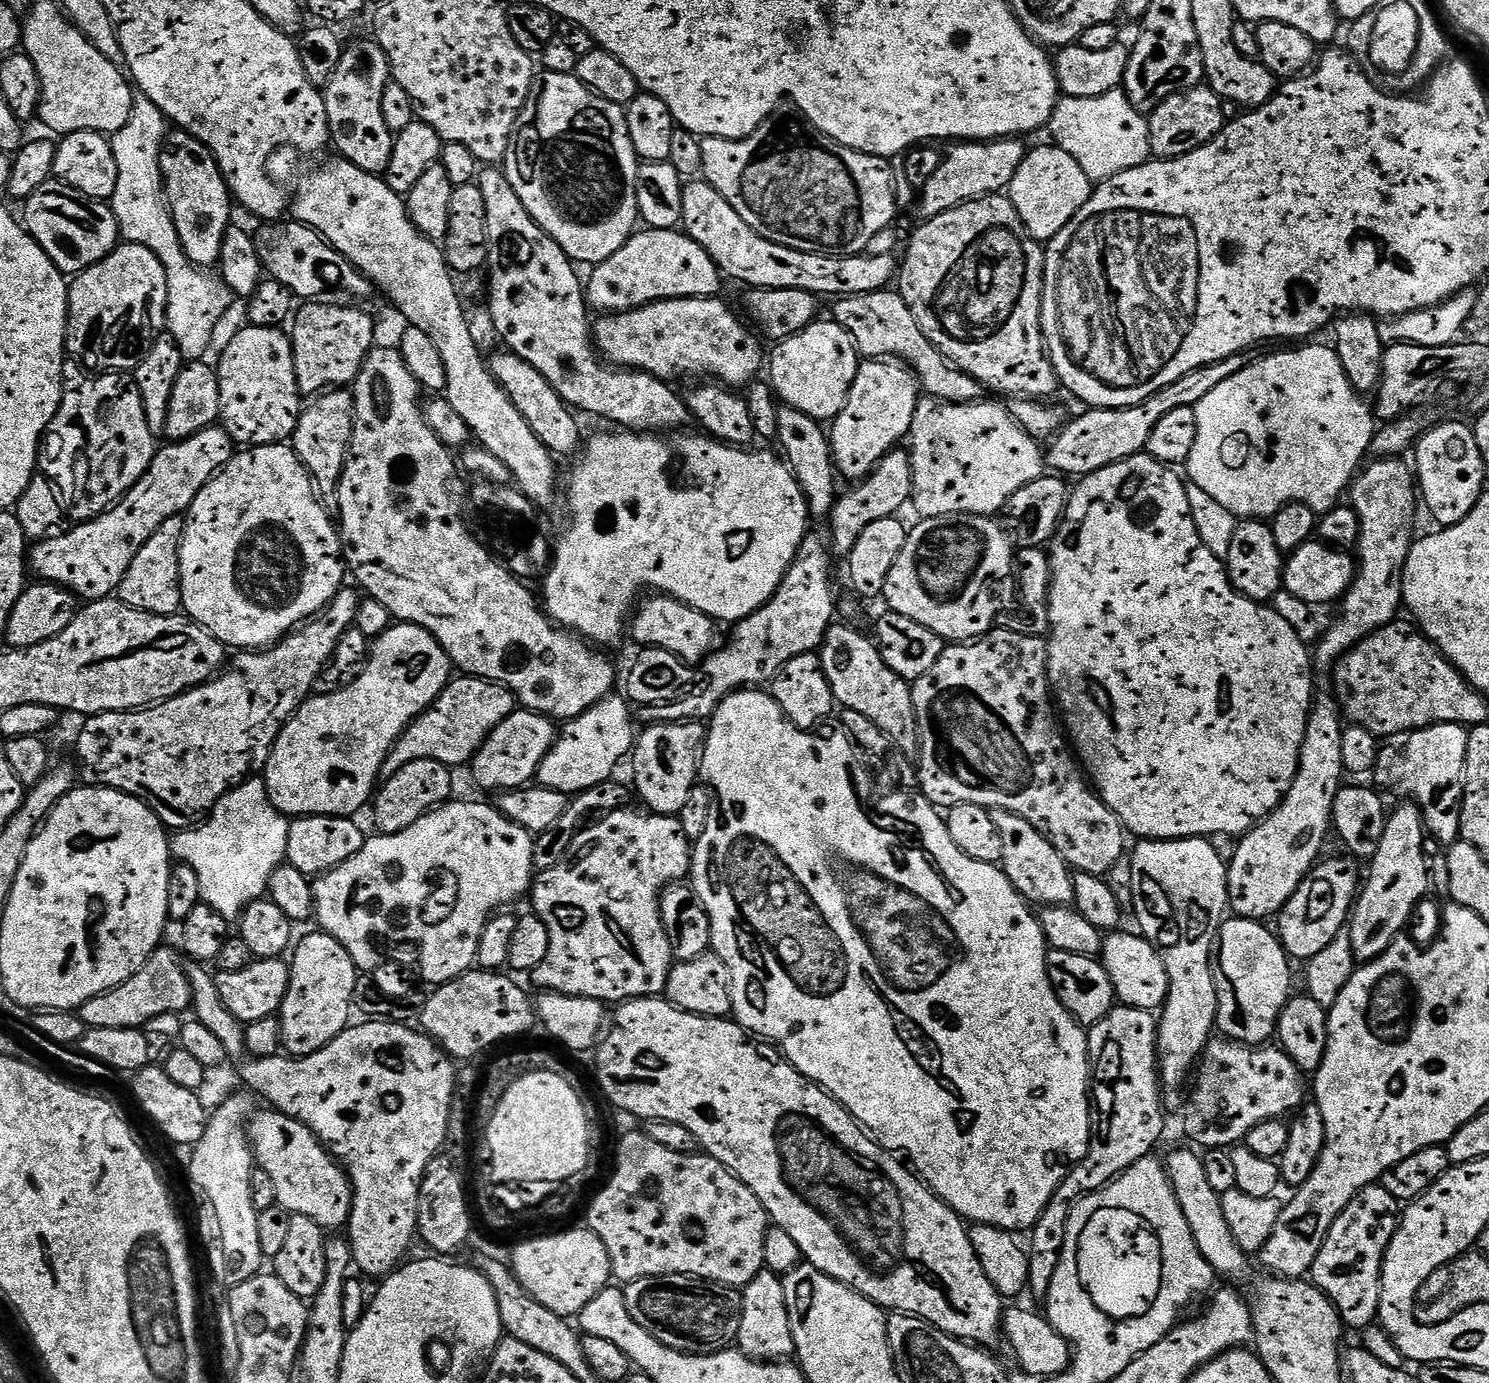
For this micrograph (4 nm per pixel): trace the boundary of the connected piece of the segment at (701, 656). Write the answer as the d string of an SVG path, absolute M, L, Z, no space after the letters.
M652 594L648 601L635 609L630 620L630 636L644 648L661 648L674 654L681 662L689 666L703 665L704 659L717 647L717 621L711 616L694 610L689 604L676 600L673 596Z

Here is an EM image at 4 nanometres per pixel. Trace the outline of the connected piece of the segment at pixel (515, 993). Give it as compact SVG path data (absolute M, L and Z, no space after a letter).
M469 970L458 978L439 985L434 994L431 993L420 1010L418 1024L427 1035L431 1036L453 1061L468 1060L503 1040L512 1040L515 1036L524 1036L532 1027L537 1027L538 1017L533 997L527 996L514 981L511 975L503 976L500 970Z

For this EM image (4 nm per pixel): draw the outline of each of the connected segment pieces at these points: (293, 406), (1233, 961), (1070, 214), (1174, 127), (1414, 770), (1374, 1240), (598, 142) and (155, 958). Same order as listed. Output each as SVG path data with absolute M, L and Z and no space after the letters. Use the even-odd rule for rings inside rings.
M244 326L221 350L215 370L220 391L219 423L230 434L233 445L257 448L291 441L300 421L302 397L294 370L292 338L284 328Z
M1228 918L1220 925L1211 957L1216 984L1215 1027L1221 1037L1237 1044L1264 1046L1276 1036L1276 1023L1293 995L1290 957L1279 935L1259 920ZM1289 964L1289 965L1288 965Z
M1047 143L1041 148L1029 147L1025 151L1022 166L1018 166L1014 178L1006 189L1006 195L1011 200L1014 210L1018 210L1018 218L1022 218L1026 230L1038 242L1053 240L1058 230L1062 230L1062 226L1066 226L1066 222L1070 222L1070 218L1074 218L1074 214L1078 214L1078 210L1086 206L1094 191L1094 181L1086 174L1086 170L1082 170L1082 166L1078 166L1078 162L1074 162L1074 158L1066 154L1066 150L1057 148L1055 143Z
M1207 86L1191 88L1166 98L1166 102L1159 104L1148 116L1152 156L1161 160L1173 160L1206 146L1224 128L1224 108L1226 109L1225 101Z
M1435 724L1415 729L1402 744L1398 784L1420 808L1427 835L1443 846L1460 840L1460 803L1464 797L1464 771L1469 729L1462 724Z
M1379 1183L1370 1184L1344 1207L1342 1214L1338 1214L1334 1226L1330 1226L1326 1234L1326 1242L1322 1242L1322 1250L1318 1250L1318 1258L1314 1258L1310 1273L1311 1283L1331 1300L1345 1329L1363 1330L1377 1323L1380 1314L1380 1271L1384 1265L1386 1250L1400 1224L1401 1215L1401 1201L1396 1200L1394 1194L1390 1194L1390 1190L1386 1190Z
M541 71L536 79L533 80L532 89L526 98L526 106L520 112L519 118L516 119L517 129L514 133L514 139L512 145L508 147L507 156L504 157L502 165L504 173L508 176L510 186L514 186L514 194L518 194L518 198L522 198L522 206L526 206L526 210L532 215L536 225L551 240L558 242L558 246L562 246L562 250L568 257L580 266L583 266L583 264L588 264L587 266L601 264L603 260L610 258L610 254L614 254L619 250L638 228L638 213L636 210L636 169L638 167L638 157L634 146L630 142L630 134L628 133L624 114L625 109L621 105L604 100L598 93L591 92L575 74L567 76L566 74Z
M167 946L155 948L148 961L133 976L126 978L126 982L90 998L90 1002L78 1009L85 1029L143 1029L150 1018L158 1018L158 1014L187 1013L192 1006L192 984L184 972L181 953L177 949L176 952Z

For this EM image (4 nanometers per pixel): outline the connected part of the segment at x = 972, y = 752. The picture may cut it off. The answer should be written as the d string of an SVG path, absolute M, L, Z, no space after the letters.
M997 626L976 640L949 643L938 658L938 662L934 662L934 666L930 666L930 670L926 670L926 674L922 674L922 678L915 680L911 689L916 725L920 735L918 788L933 806L944 810L954 804L977 804L989 810L1001 808L1007 812L1018 814L1022 818L1026 818L1026 822L1030 822L1030 826L1034 826L1034 830L1043 834L1050 842L1050 846L1054 846L1054 850L1058 850L1058 854L1067 862L1068 867L1076 872L1085 872L1104 878L1118 858L1126 855L1126 848L1124 848L1126 829L1124 825L1090 787L1089 781L1062 731L1062 724L1058 719L1057 709L1054 707L1054 696L1048 683L1048 641L1045 637L1018 634L1010 626L1004 626L1004 628Z

